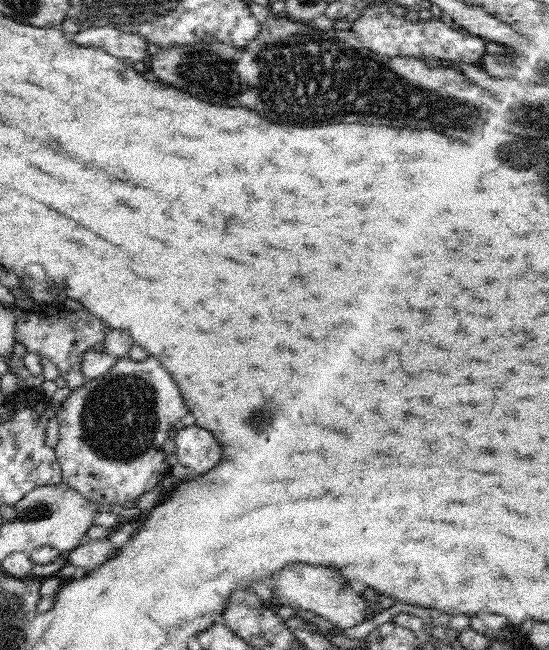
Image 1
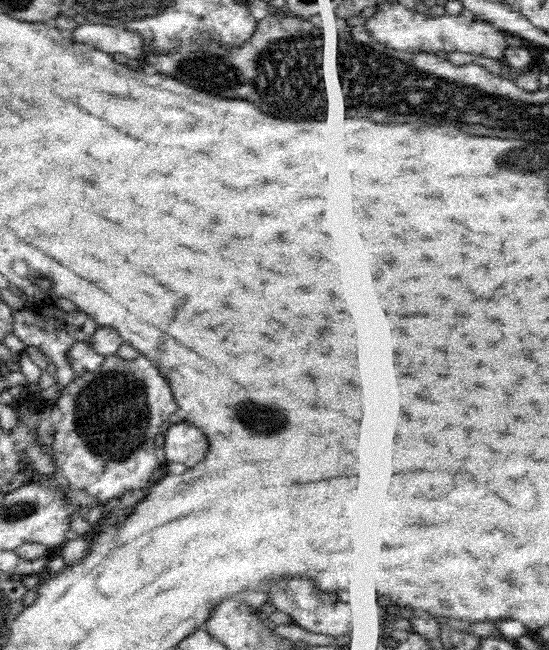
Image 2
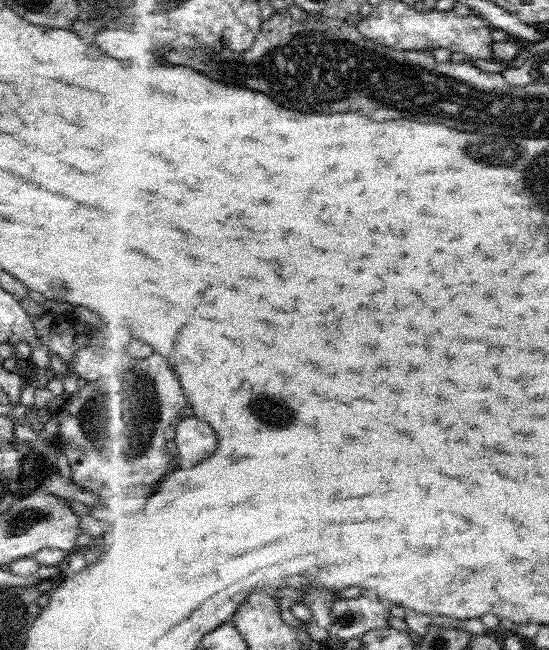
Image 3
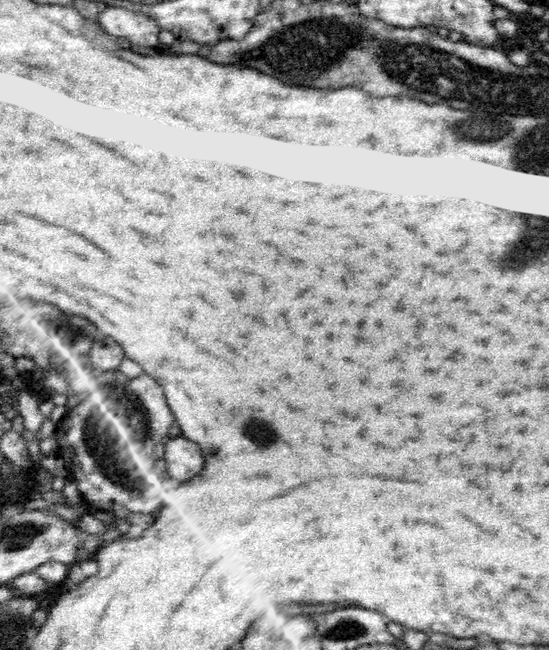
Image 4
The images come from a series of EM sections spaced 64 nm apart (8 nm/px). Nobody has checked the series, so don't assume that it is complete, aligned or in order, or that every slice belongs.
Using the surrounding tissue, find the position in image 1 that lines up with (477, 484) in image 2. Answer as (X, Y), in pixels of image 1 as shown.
(461, 480)

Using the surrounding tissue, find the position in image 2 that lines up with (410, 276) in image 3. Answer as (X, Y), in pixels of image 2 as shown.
(426, 280)

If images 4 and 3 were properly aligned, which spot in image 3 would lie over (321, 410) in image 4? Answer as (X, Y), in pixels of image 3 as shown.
(331, 390)

